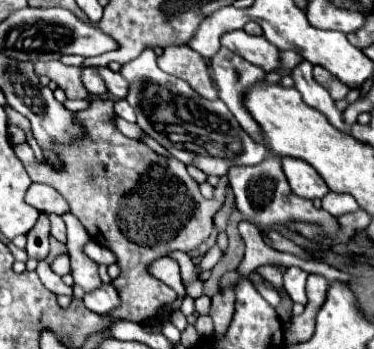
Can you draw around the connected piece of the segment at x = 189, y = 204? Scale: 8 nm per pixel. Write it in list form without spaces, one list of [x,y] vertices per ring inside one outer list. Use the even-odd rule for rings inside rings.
[[[97,98],[87,110],[79,112],[79,122],[85,124],[87,134],[79,146],[67,146],[63,150],[63,170],[51,170],[45,162],[37,164],[27,142],[17,144],[15,154],[23,162],[29,178],[55,188],[89,236],[117,256],[121,274],[113,280],[113,286],[119,290],[123,304],[107,316],[141,324],[153,320],[163,304],[177,298],[167,284],[149,274],[149,264],[175,250],[195,250],[205,242],[213,228],[213,216],[226,200],[230,183],[227,176],[221,177],[214,198],[203,198],[199,184],[187,174],[183,162],[161,156],[143,142],[123,136],[113,126],[115,114],[101,114],[101,110],[113,110],[113,100]]]

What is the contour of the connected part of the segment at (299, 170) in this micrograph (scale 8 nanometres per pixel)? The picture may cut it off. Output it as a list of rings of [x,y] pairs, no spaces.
[[[283,156],[281,164],[283,164],[283,172],[291,184],[291,190],[297,196],[313,200],[313,198],[323,198],[329,192],[325,180],[305,160]]]

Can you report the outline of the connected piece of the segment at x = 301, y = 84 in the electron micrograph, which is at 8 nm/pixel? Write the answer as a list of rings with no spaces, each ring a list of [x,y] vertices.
[[[301,60],[299,66],[295,66],[295,70],[291,74],[297,74],[297,72],[299,72],[299,78],[293,78],[293,82],[295,82],[295,88],[299,90],[303,102],[309,104],[311,108],[323,112],[335,128],[339,128],[339,130],[349,134],[349,126],[343,124],[341,112],[335,108],[335,102],[331,100],[327,90],[313,78],[313,74],[311,74],[313,72],[313,64],[307,62],[307,60]]]

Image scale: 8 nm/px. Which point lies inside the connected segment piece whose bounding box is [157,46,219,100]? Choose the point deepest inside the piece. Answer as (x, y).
(181, 61)

